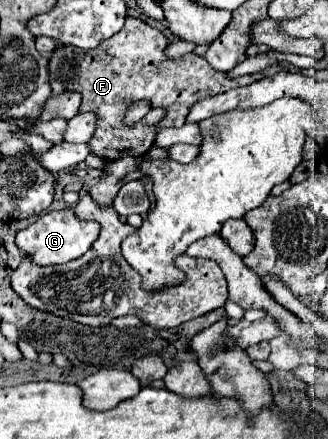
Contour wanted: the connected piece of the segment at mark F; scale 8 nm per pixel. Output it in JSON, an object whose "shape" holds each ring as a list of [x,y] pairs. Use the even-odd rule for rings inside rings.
{"shape":[[[128,16],[122,32],[104,40],[90,54],[86,54],[84,50],[76,50],[74,46],[58,46],[50,54],[50,86],[54,94],[76,90],[82,94],[82,112],[98,114],[98,128],[90,140],[90,148],[94,154],[102,156],[104,160],[122,158],[124,154],[144,156],[152,148],[158,130],[180,128],[184,124],[184,118],[196,100],[208,94],[220,94],[238,86],[252,84],[254,80],[272,76],[282,70],[280,66],[274,66],[270,70],[232,80],[224,72],[214,70],[202,56],[194,52],[192,56],[188,54],[176,60],[168,58],[168,44],[168,38],[160,30],[148,26],[138,18]],[[138,100],[148,100],[150,108],[164,110],[164,118],[154,126],[148,126],[142,120],[136,122],[136,126],[128,126],[124,122],[124,114],[128,106],[136,104]]]}

